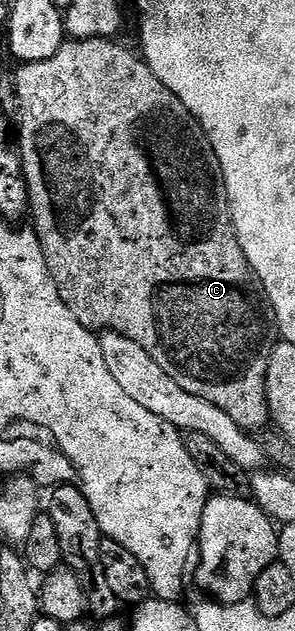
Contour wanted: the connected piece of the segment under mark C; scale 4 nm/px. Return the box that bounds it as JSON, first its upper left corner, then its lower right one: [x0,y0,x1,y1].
[16,39,278,433]

